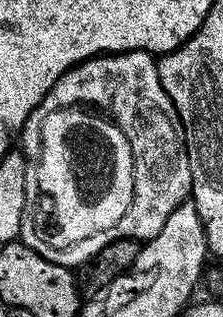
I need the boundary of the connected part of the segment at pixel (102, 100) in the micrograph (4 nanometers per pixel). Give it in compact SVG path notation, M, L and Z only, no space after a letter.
M143 51L110 53L92 57L89 61L84 61L81 65L66 70L58 79L58 83L54 83L54 87L50 87L50 91L42 99L42 103L38 103L36 110L28 116L28 125L39 126L44 117L50 115L50 111L69 107L95 107L97 110L103 111L125 133L133 155L133 203L122 215L122 219L118 220L120 229L110 227L110 231L98 231L98 235L90 235L90 239L82 239L72 245L66 261L69 266L79 267L89 257L99 253L107 245L111 245L114 240L133 238L143 243L154 239L158 235L158 231L162 231L162 227L166 227L166 219L170 219L170 215L174 215L176 208L189 200L192 192L192 172L184 138L184 124L180 121L180 116L170 95L166 95L166 91L162 87L153 54Z

